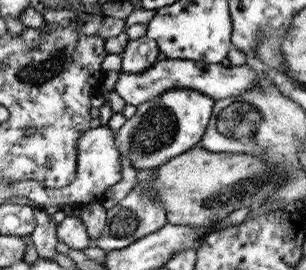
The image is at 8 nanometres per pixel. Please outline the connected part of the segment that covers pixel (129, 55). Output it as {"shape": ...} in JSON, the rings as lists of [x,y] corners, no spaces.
{"shape":[[[147,36],[136,39],[136,41],[128,41],[128,46],[121,54],[121,72],[132,74],[146,72],[157,63],[160,53],[156,42]]]}

